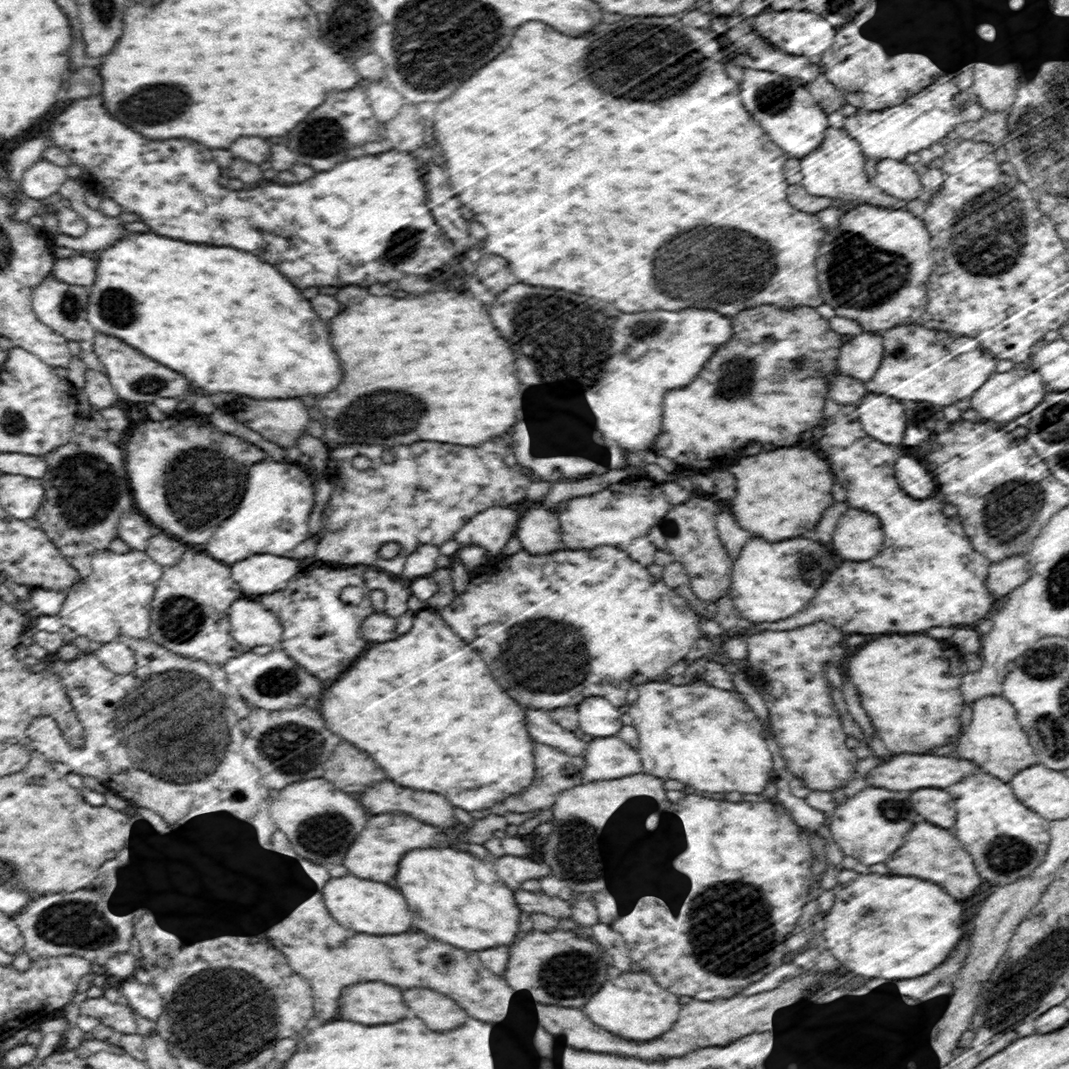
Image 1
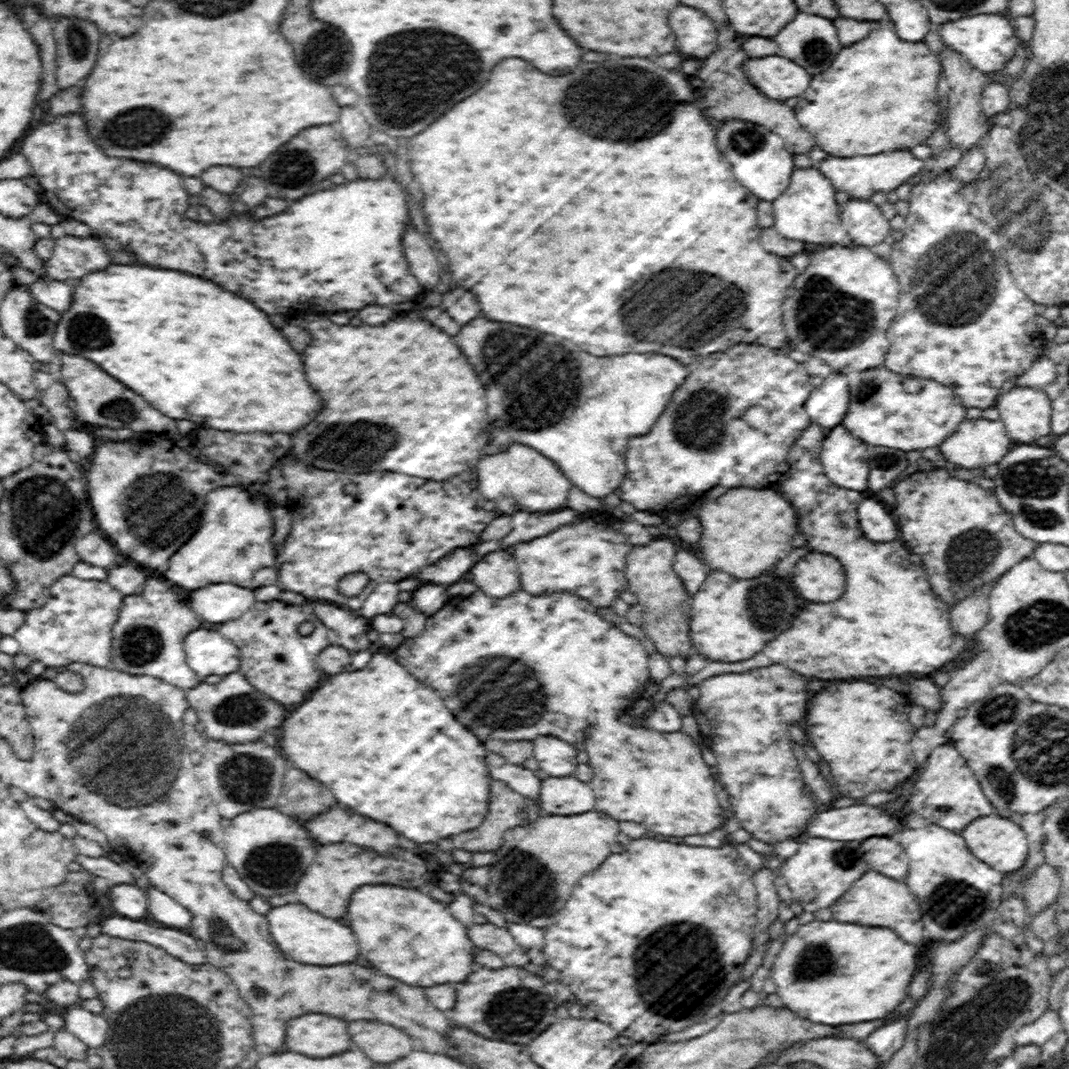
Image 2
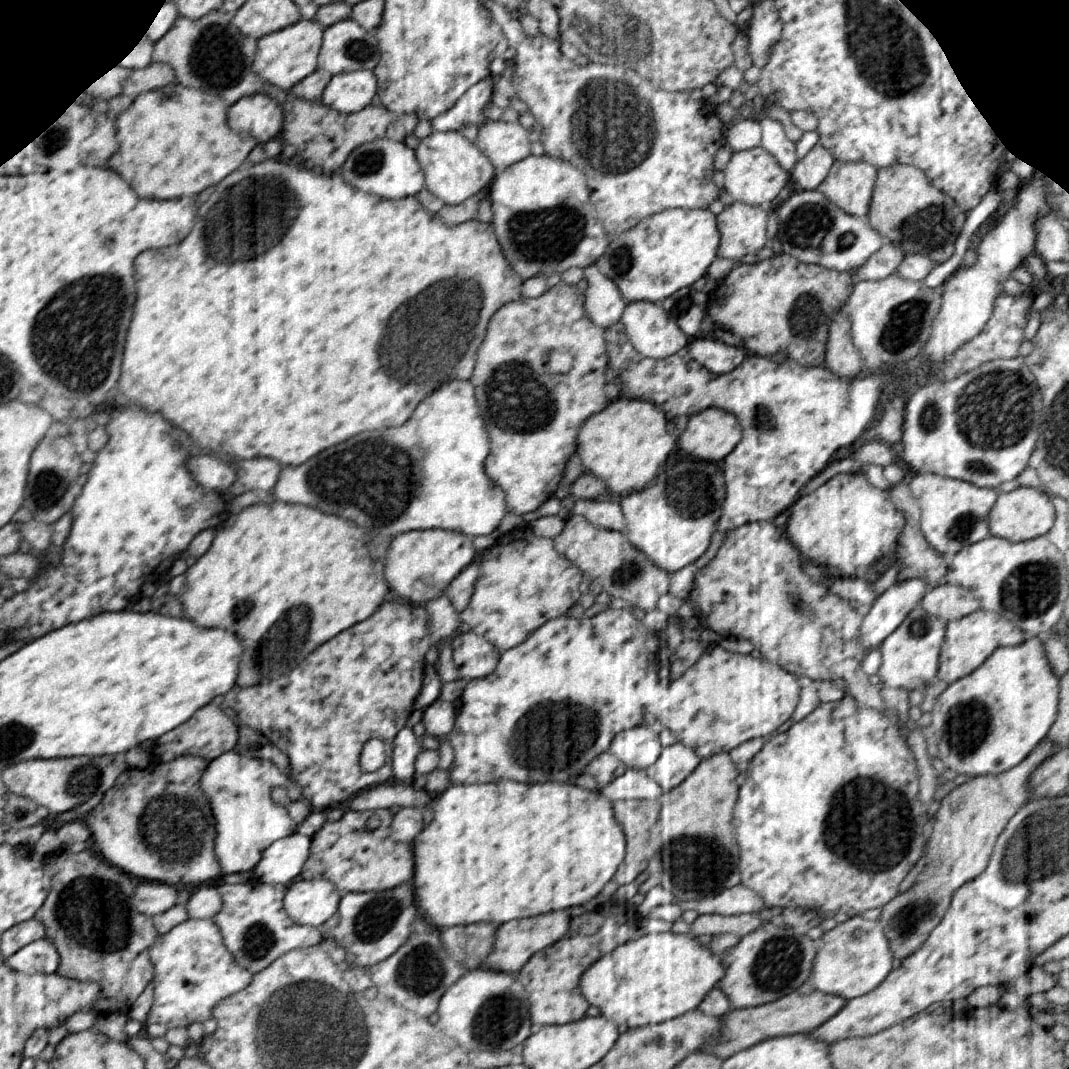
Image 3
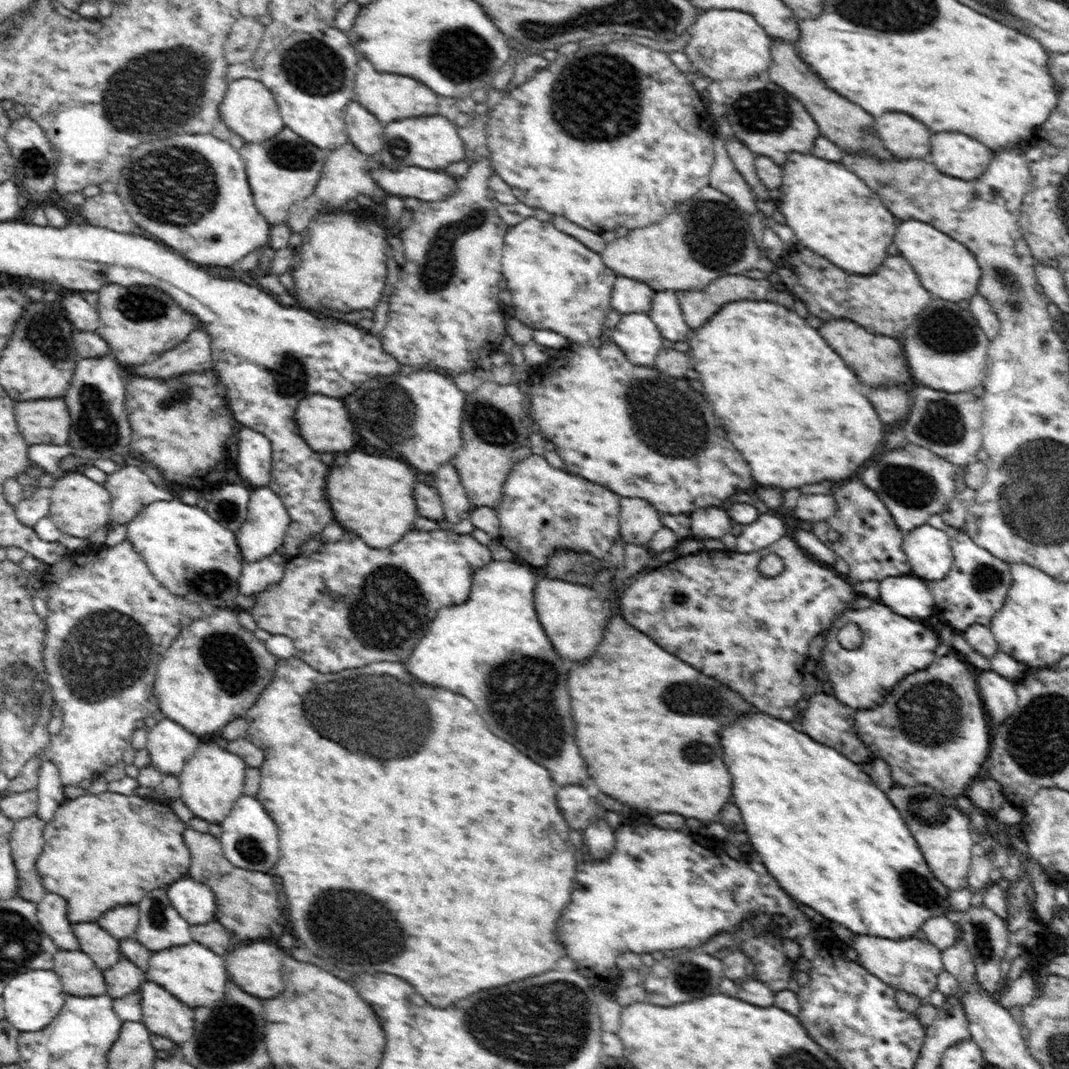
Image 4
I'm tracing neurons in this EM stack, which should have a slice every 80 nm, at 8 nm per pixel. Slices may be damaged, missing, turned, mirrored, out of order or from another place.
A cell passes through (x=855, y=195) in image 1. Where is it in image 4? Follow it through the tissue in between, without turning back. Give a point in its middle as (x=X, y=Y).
(x=210, y=782)

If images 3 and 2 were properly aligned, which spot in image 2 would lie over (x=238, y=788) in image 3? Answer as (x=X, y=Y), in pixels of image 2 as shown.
(x=233, y=519)

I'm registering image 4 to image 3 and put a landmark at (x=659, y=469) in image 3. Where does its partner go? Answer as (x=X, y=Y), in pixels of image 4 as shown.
(x=383, y=449)

